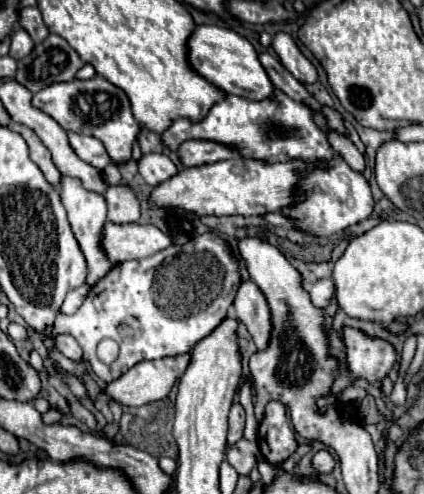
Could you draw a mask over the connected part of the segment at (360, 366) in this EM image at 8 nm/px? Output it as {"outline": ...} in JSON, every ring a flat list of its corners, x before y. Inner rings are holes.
{"outline":[[352,327,342,329,342,339,346,343,348,369,356,377,380,385,380,379,384,379,396,363,394,347,384,339,366,337,362,331]]}

